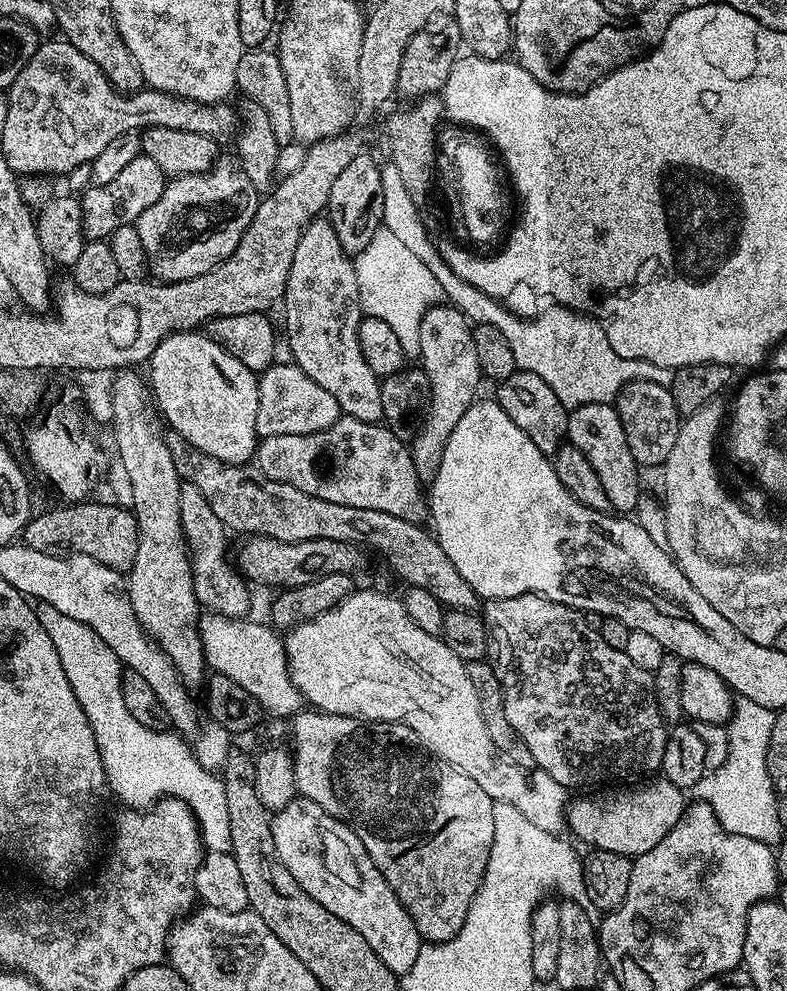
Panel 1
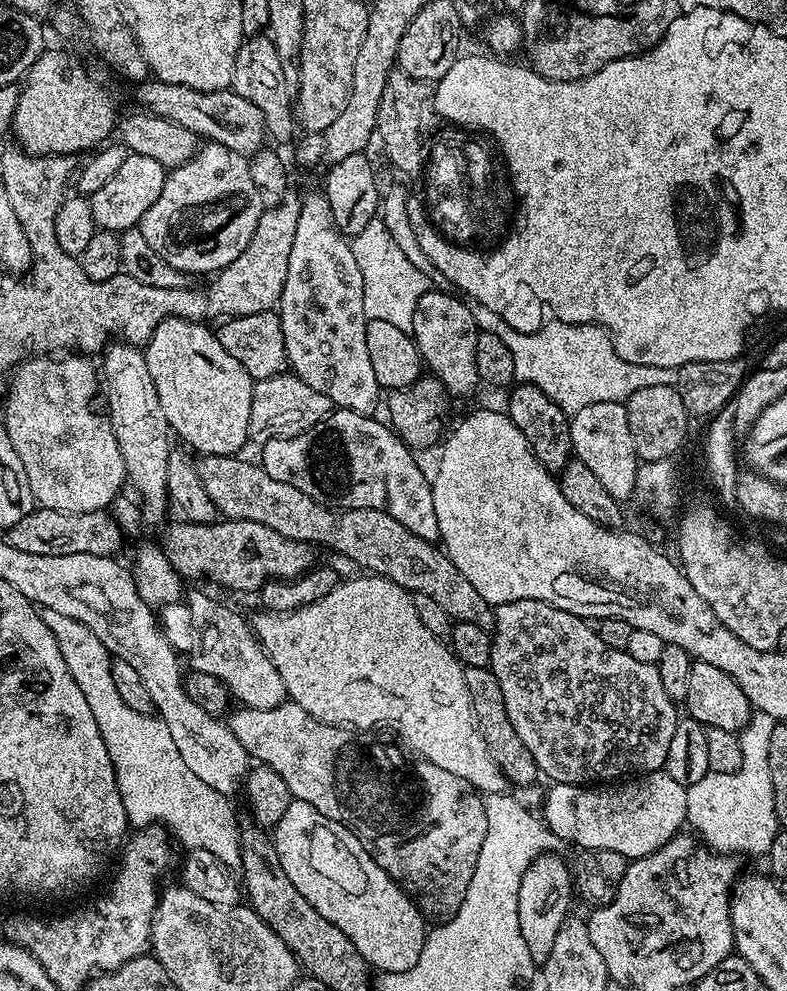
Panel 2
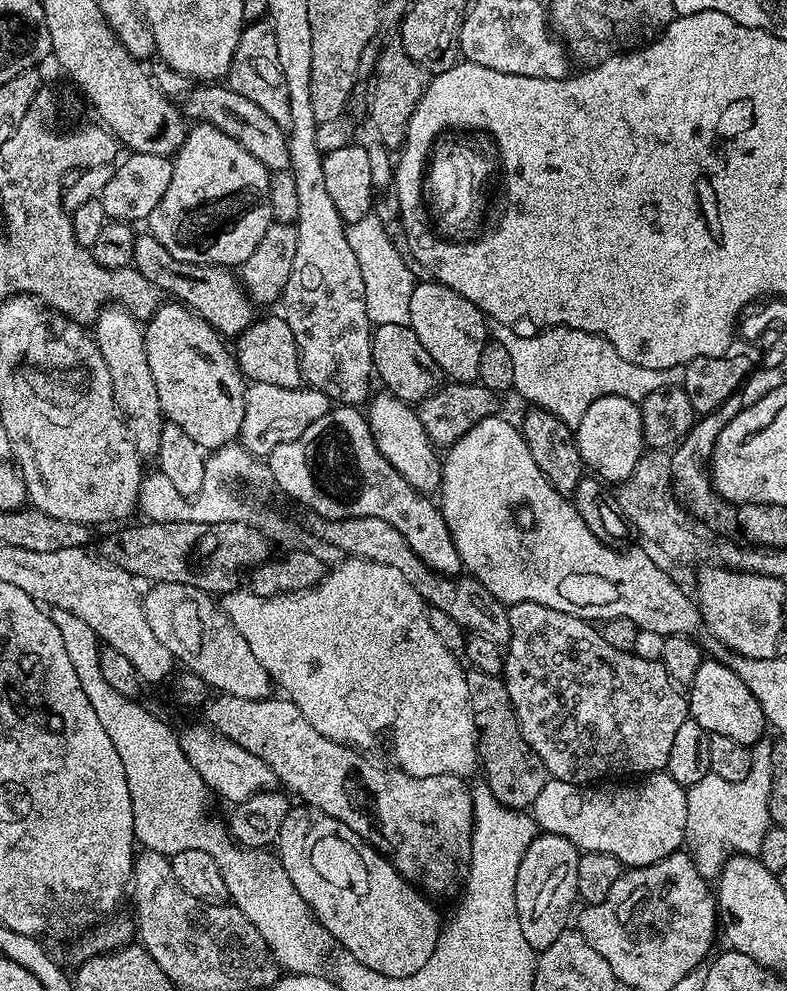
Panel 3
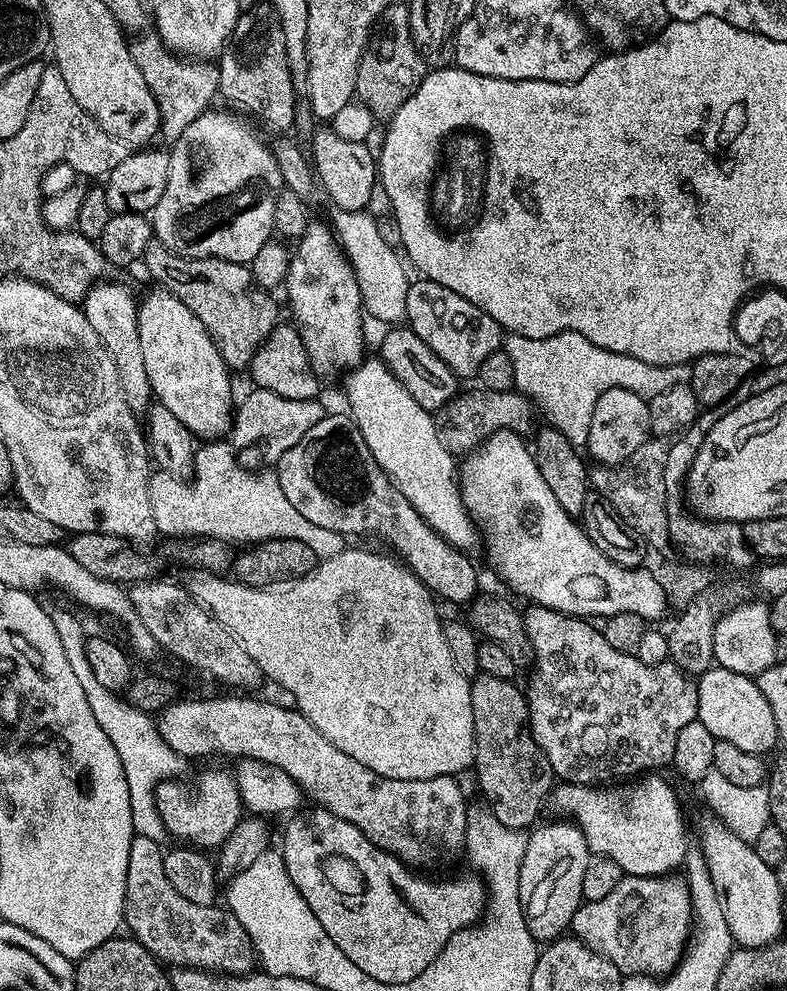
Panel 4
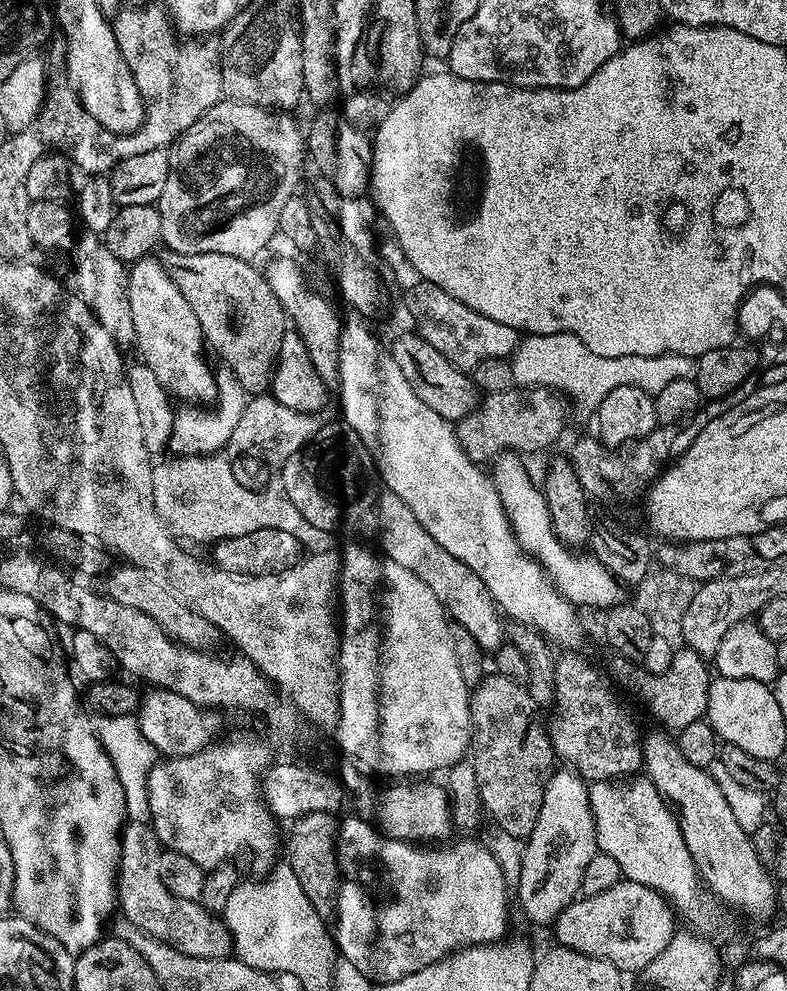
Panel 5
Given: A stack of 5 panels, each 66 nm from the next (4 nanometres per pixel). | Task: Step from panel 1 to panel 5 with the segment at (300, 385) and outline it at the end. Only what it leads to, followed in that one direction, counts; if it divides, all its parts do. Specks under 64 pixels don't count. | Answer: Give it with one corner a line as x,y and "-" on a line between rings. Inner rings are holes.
271,394
253,395
242,412
238,426
234,426
234,434
230,434
226,449
226,457
235,478
242,486
256,488
261,483
259,480
264,472
264,464
273,470
283,468
290,454
315,438
321,423
321,417
315,412
290,410
290,406
282,406
282,402
278,402

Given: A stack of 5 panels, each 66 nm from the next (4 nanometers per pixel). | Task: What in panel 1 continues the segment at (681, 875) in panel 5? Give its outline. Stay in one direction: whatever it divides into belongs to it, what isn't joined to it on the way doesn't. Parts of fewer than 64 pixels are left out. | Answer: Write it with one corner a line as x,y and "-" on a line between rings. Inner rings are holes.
663,776
637,781
636,786
614,786
600,794
573,797
566,806
565,821
571,830
589,847
597,851
622,853
635,858
653,849
683,816
686,807
683,789

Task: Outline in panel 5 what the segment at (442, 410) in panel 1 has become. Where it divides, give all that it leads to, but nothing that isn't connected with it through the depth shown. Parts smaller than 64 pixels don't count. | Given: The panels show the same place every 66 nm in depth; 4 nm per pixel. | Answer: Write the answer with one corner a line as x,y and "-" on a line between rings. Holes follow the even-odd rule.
428,280
414,286
406,298
408,312
416,319
415,331
458,369
471,370
478,366
478,362
486,362
486,358
491,356
512,354
521,344
521,333
514,326
494,322
494,318
486,318
486,314
478,314
478,310
462,306
458,298
450,298
442,286
434,286

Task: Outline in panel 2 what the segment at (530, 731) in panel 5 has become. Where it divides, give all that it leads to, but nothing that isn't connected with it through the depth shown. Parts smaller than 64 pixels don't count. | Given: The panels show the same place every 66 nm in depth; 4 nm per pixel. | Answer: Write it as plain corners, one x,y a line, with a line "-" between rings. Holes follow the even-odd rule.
491,667
465,668
464,677
466,686
470,690
470,702
476,715
476,728
482,734
494,762
504,771
508,777
509,785
524,784
532,786
537,783
538,769
530,750
522,746
522,738
518,738
514,726
510,726
510,714
506,714
506,702
502,698
502,686
498,678
492,673

